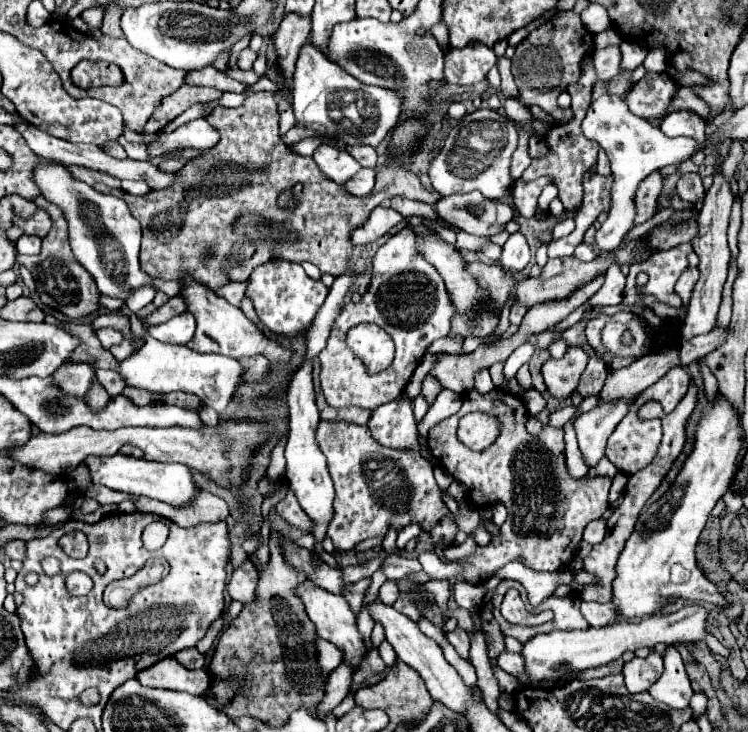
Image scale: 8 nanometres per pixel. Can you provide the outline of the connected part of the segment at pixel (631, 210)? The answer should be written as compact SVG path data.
M603 94L599 100L595 100L589 110L587 116L581 122L581 130L585 134L585 138L595 140L609 156L611 162L611 172L613 172L613 186L611 186L611 208L609 208L609 216L607 220L601 224L601 228L595 232L593 242L581 242L575 248L575 258L581 262L589 262L595 260L599 256L599 252L609 252L617 250L623 240L627 238L627 234L633 230L635 226L635 194L637 188L641 184L641 180L645 180L651 172L663 168L663 166L671 166L671 164L681 164L685 160L691 160L693 154L697 150L705 150L705 146L709 144L707 140L703 144L697 144L697 140L693 138L667 138L661 128L649 124L647 120L635 116L629 112L627 104L619 98L619 96L609 96Z

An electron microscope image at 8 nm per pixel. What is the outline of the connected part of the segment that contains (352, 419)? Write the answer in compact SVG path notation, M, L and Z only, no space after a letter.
M331 408L323 410L321 412L321 420L329 420L329 422L349 422L349 424L359 424L359 426L365 426L369 422L369 410L361 410L361 408L345 408L345 410L333 410L331 414Z

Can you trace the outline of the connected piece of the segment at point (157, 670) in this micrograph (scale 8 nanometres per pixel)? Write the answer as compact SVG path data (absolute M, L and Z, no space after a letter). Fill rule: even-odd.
M175 658L153 664L149 670L137 674L137 680L149 688L183 690L195 696L203 696L209 688L209 674L205 670L187 670Z

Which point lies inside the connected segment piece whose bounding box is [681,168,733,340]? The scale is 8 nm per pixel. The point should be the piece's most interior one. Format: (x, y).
(710, 244)

